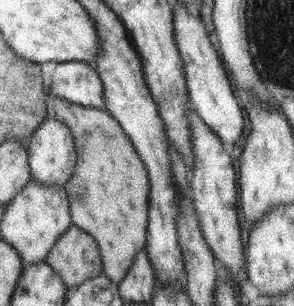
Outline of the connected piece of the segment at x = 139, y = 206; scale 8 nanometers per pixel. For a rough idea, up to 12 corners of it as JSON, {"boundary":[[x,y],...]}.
{"boundary":[[52,97],[74,140],[71,224],[118,284],[145,248],[149,182],[105,110]]}

